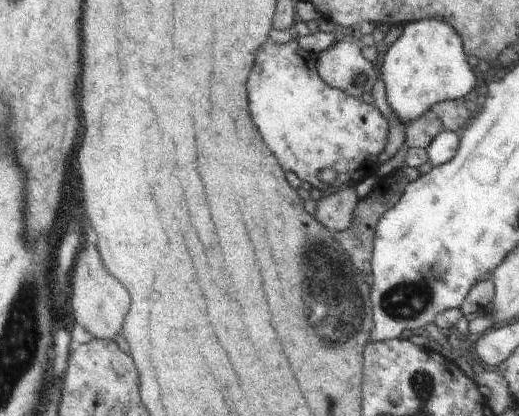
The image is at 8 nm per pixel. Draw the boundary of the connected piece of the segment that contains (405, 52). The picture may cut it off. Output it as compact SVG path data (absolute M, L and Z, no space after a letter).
M429 18L403 24L403 32L379 64L387 103L404 126L425 115L436 103L469 96L467 93L475 87L475 74L463 47L455 30L445 21Z

